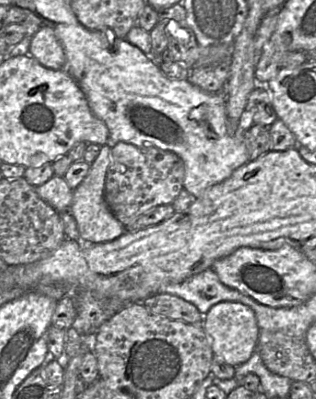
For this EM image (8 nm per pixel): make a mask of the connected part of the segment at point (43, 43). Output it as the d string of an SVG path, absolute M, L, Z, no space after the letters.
M42 26L31 37L29 54L49 69L67 69L64 48L52 28L48 26Z

